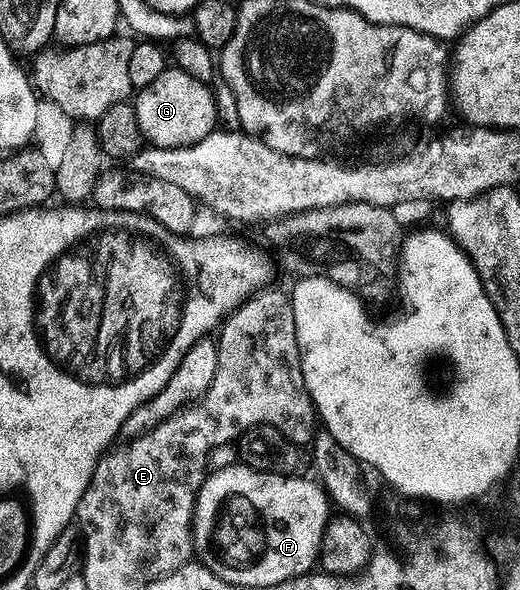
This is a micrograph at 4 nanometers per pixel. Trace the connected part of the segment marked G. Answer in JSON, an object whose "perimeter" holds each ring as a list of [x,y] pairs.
{"perimeter":[[[177,69],[160,73],[152,85],[141,88],[133,96],[132,102],[143,136],[156,147],[190,147],[208,137],[220,119],[213,90],[196,81],[196,77]]]}

